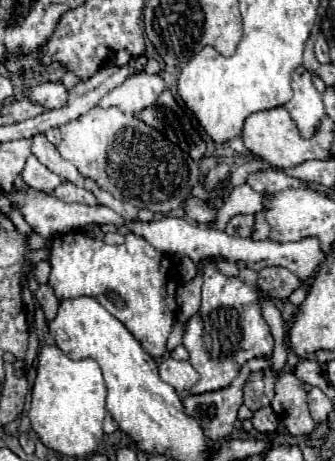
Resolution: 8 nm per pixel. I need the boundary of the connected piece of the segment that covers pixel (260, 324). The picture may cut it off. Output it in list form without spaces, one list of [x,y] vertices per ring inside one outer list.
[[[206,260],[202,272],[202,306],[200,312],[188,320],[184,332],[184,346],[190,354],[190,364],[200,374],[200,382],[188,394],[204,394],[226,388],[248,360],[270,358],[274,348],[270,326],[262,318],[258,292],[238,278],[220,274],[212,260]]]

